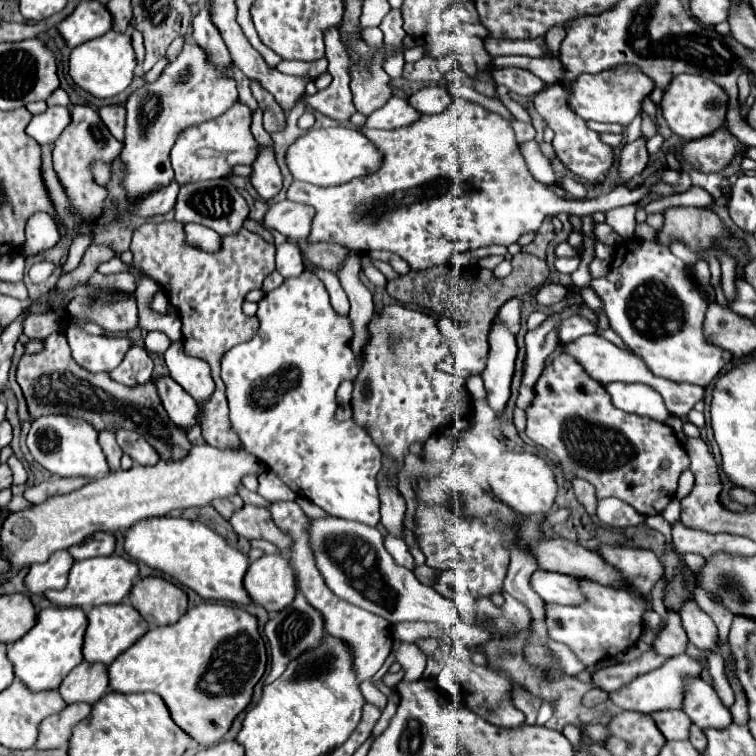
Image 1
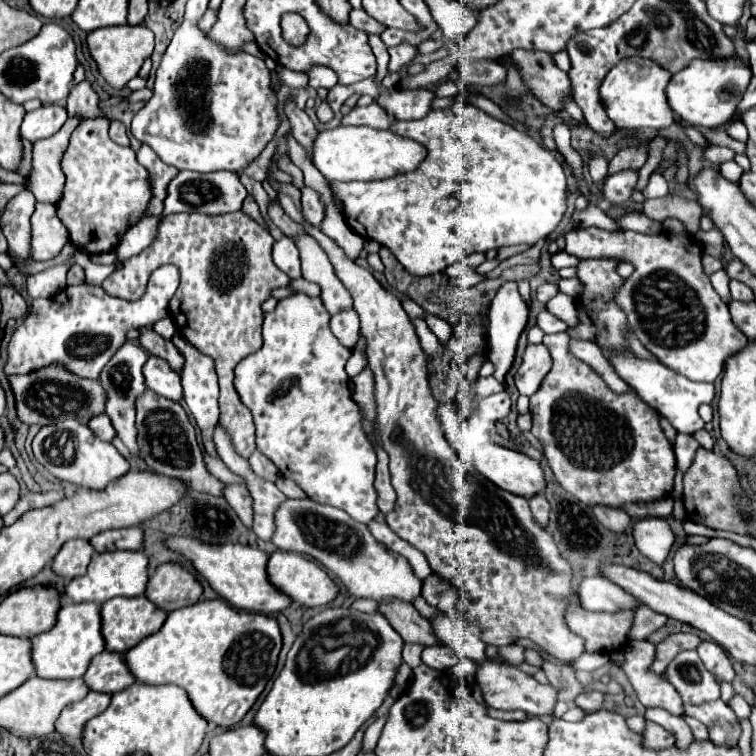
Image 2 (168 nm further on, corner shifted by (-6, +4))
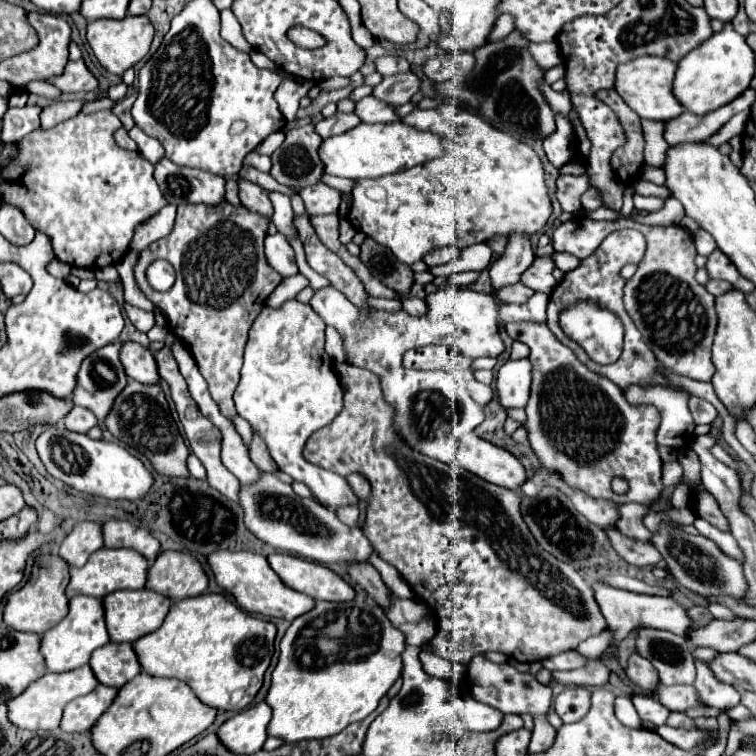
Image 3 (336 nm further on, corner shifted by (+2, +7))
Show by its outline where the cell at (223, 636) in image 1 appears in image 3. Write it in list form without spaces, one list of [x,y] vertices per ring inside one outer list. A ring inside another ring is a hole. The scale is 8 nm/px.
[[[203,593],[175,601],[163,625],[133,643],[143,671],[175,677],[191,685],[195,695],[217,709],[241,711],[257,695],[273,657],[275,625],[239,609],[223,593]]]

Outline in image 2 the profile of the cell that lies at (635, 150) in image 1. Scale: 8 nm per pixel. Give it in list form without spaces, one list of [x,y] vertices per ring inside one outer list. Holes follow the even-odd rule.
[[[619,170],[617,174],[611,174],[605,180],[605,184],[601,188],[603,190],[603,196],[611,204],[615,204],[615,206],[625,204],[625,202],[629,202],[637,180],[639,180],[639,172],[637,170]]]

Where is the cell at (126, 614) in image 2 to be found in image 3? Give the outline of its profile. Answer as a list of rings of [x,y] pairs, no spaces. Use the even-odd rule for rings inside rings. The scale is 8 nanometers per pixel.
[[[139,589],[139,591],[115,591],[103,597],[103,607],[105,607],[105,619],[107,619],[107,629],[111,635],[113,643],[135,643],[139,637],[153,633],[155,629],[161,627],[163,619],[167,617],[173,601],[149,591],[149,589]]]

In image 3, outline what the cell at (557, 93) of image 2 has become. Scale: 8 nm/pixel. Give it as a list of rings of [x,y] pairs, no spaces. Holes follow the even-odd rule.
[[[545,41],[545,43],[531,45],[529,51],[533,53],[535,61],[537,61],[543,69],[549,69],[549,67],[555,67],[555,65],[561,65],[561,63],[563,63],[557,41]]]

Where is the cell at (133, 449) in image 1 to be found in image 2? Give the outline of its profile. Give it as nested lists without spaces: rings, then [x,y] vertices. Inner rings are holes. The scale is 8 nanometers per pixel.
[[[127,340],[99,376],[99,380],[105,384],[105,390],[107,390],[105,414],[111,418],[113,426],[117,428],[117,436],[131,450],[131,454],[137,456],[137,458],[141,458],[141,452],[139,452],[139,444],[137,444],[137,426],[135,426],[133,402],[135,402],[137,396],[141,396],[147,390],[145,376],[143,376],[143,366],[145,366],[147,360],[149,360],[149,354],[137,342]]]

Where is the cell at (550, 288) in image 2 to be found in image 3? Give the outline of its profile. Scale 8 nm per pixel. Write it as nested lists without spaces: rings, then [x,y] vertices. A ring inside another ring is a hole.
[[[515,283],[507,285],[505,289],[493,289],[491,295],[495,295],[501,303],[525,303],[533,295],[533,289],[525,287],[523,283]]]

